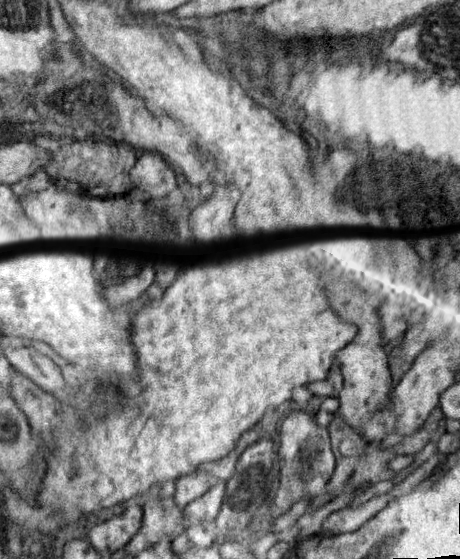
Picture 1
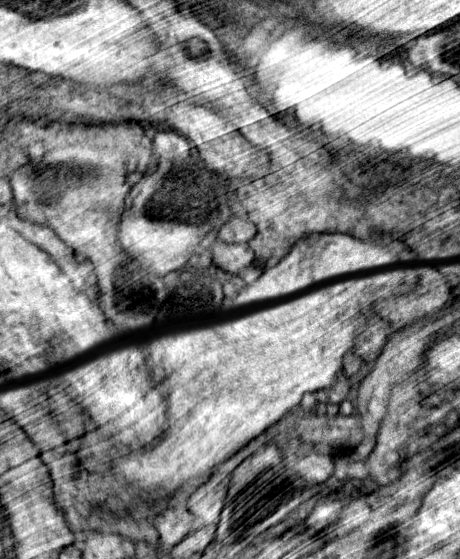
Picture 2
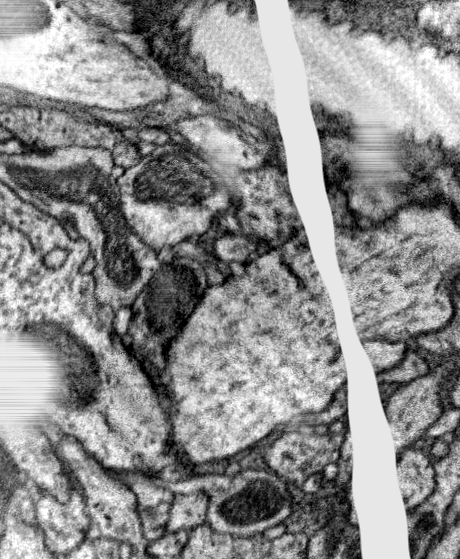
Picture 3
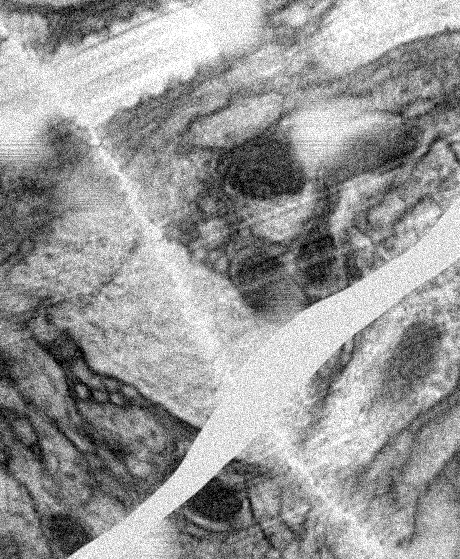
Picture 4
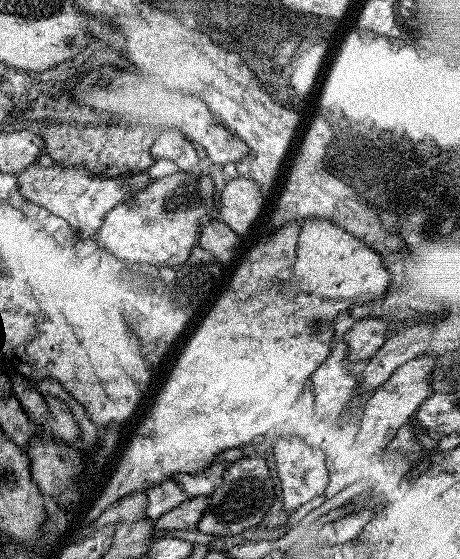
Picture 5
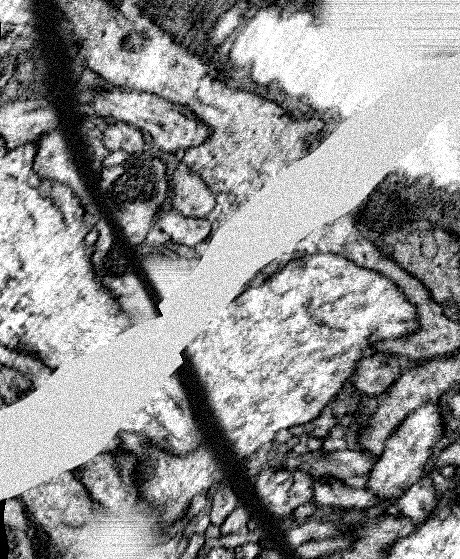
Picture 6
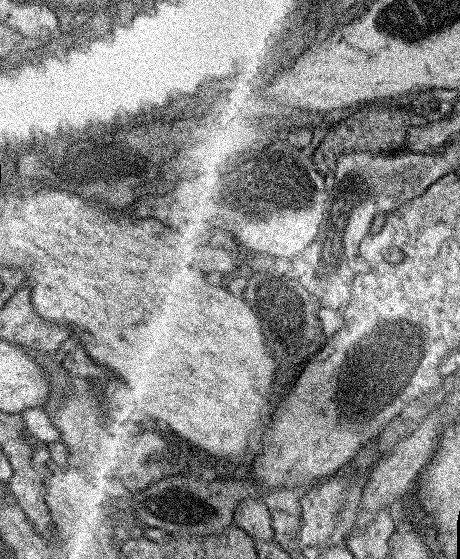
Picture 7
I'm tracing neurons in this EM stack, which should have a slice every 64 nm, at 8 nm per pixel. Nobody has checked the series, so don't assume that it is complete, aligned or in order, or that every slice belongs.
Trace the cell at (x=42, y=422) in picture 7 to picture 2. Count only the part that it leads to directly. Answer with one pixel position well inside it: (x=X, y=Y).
(x=427, y=418)

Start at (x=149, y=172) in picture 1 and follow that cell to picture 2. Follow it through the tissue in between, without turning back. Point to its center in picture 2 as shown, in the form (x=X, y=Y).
(x=168, y=145)

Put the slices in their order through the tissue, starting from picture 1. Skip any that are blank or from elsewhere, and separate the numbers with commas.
1, 5, 6, 2, 4, 3, 7

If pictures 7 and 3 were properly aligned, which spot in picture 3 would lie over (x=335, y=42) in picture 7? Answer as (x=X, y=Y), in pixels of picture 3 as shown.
(x=106, y=44)

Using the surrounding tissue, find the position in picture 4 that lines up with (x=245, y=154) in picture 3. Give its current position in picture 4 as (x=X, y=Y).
(x=193, y=135)

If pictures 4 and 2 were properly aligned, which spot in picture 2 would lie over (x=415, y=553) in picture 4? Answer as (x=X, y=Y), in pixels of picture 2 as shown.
(x=49, y=521)

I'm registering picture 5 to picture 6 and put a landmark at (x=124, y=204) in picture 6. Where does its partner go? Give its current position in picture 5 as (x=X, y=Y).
(x=175, y=216)

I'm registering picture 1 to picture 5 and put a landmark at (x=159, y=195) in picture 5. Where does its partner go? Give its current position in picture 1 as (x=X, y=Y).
(x=138, y=223)

